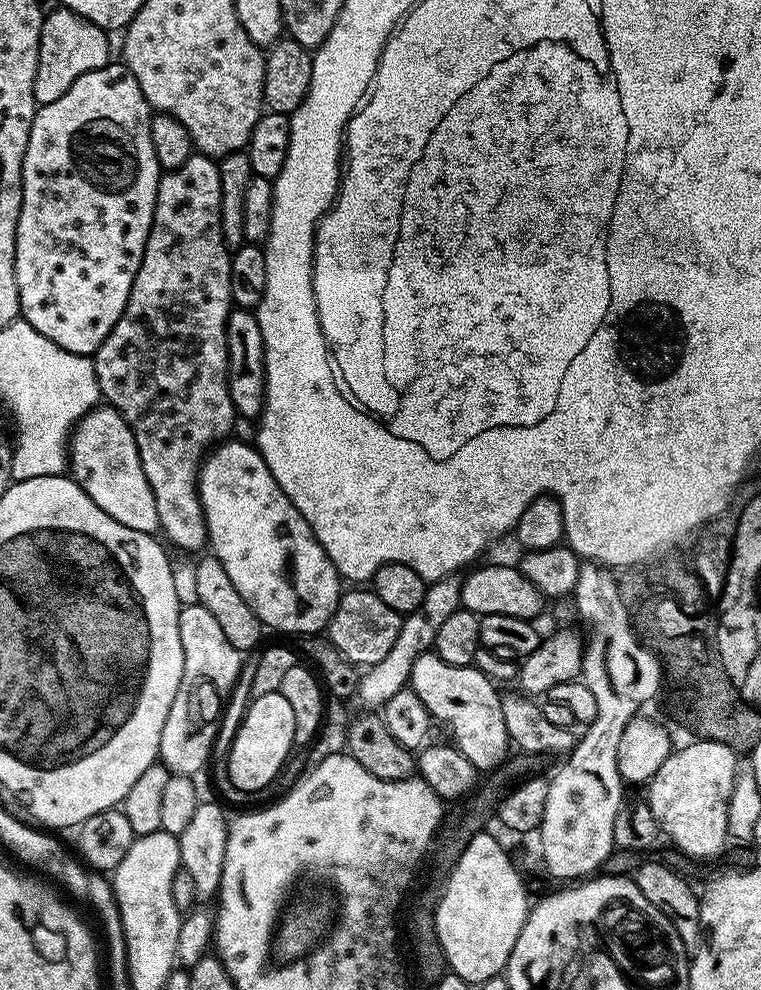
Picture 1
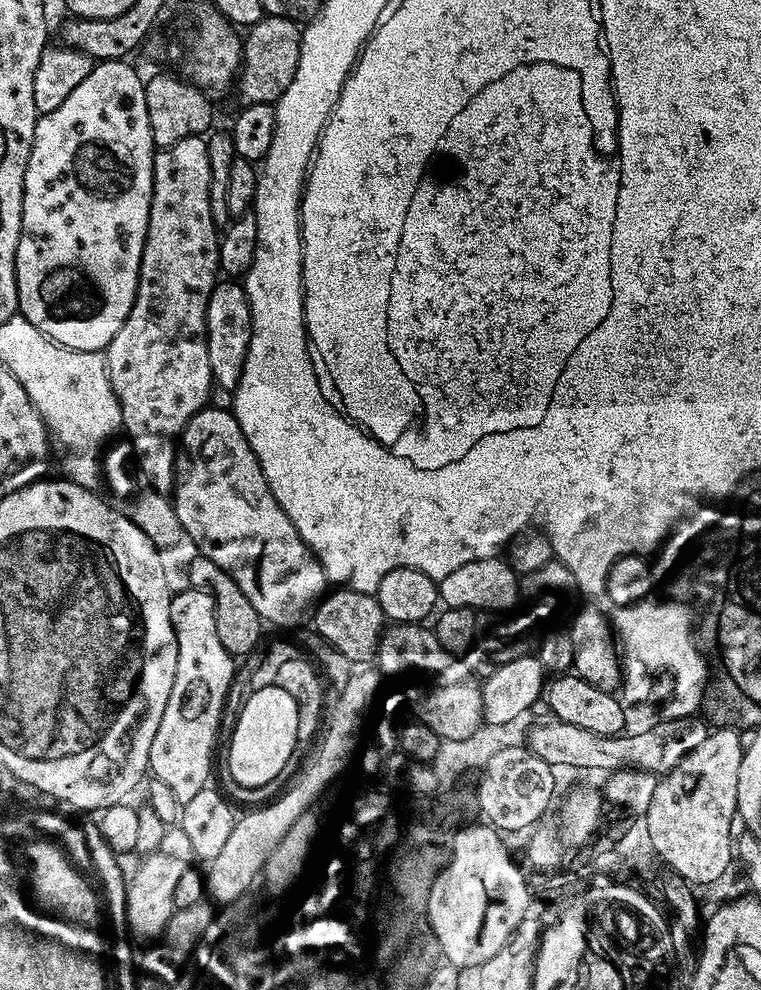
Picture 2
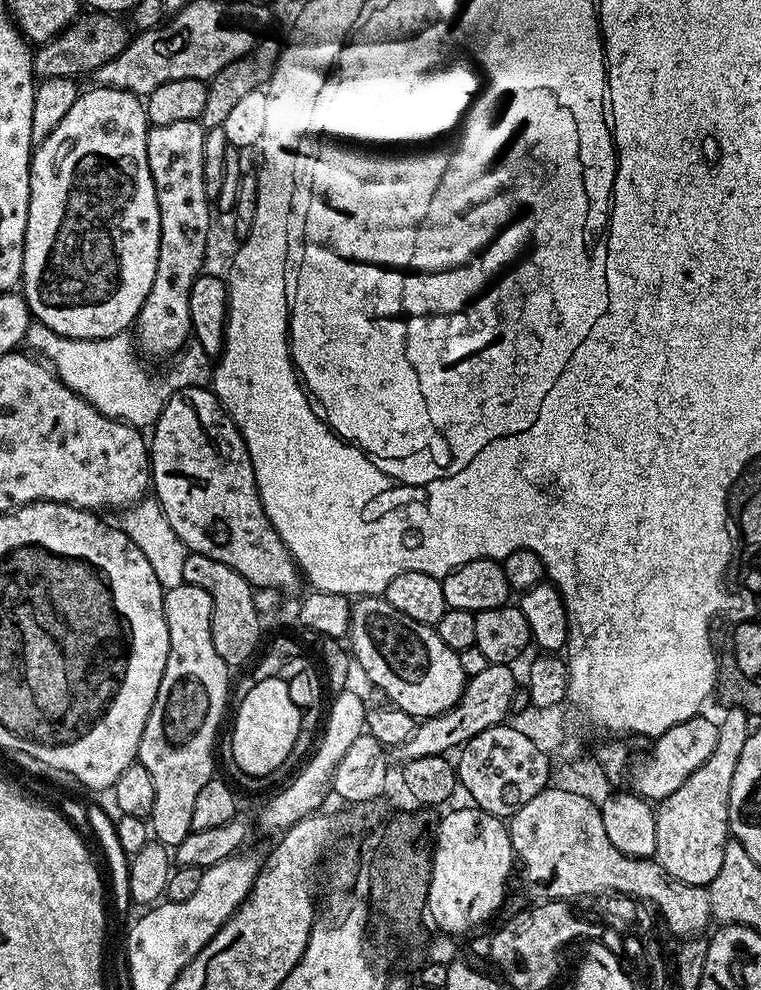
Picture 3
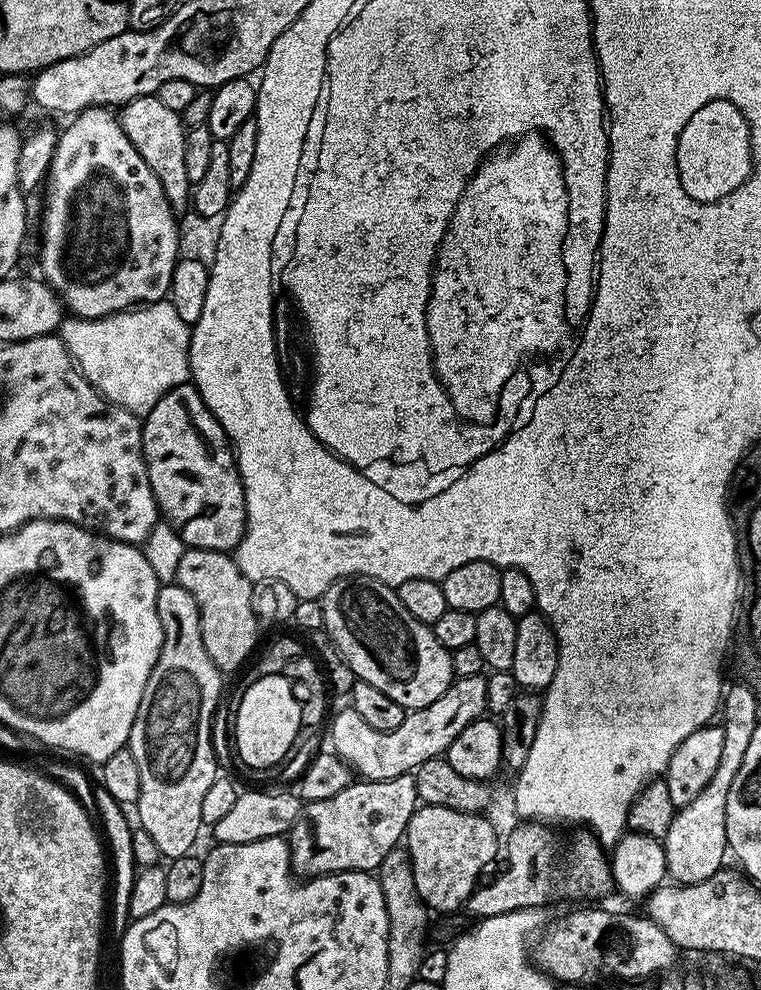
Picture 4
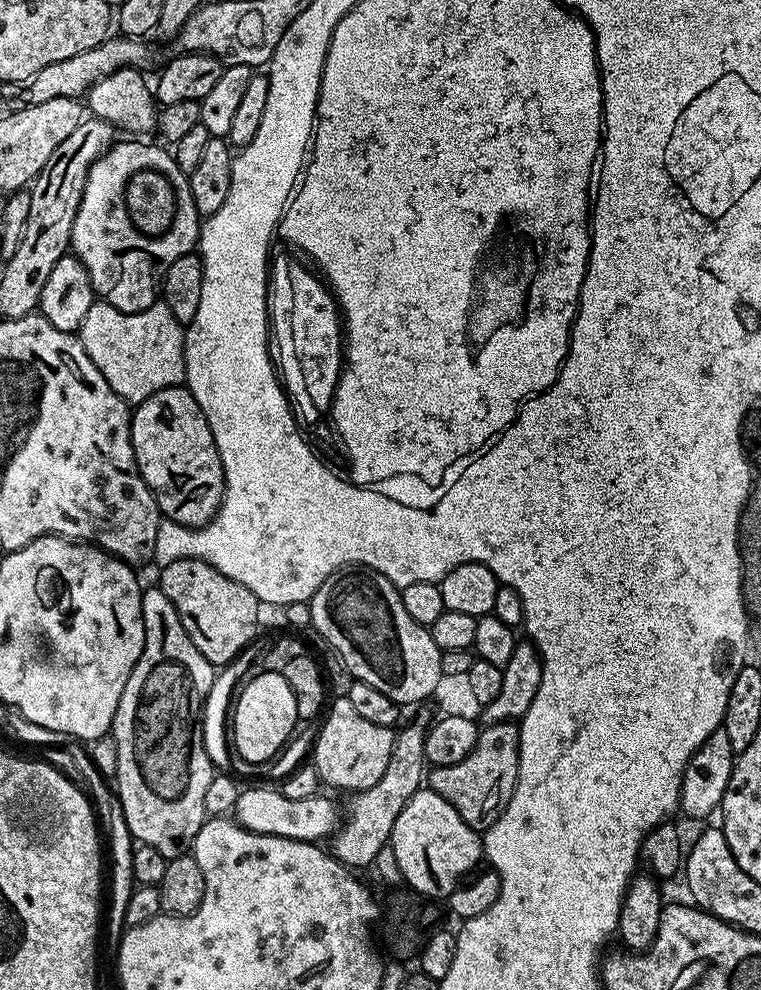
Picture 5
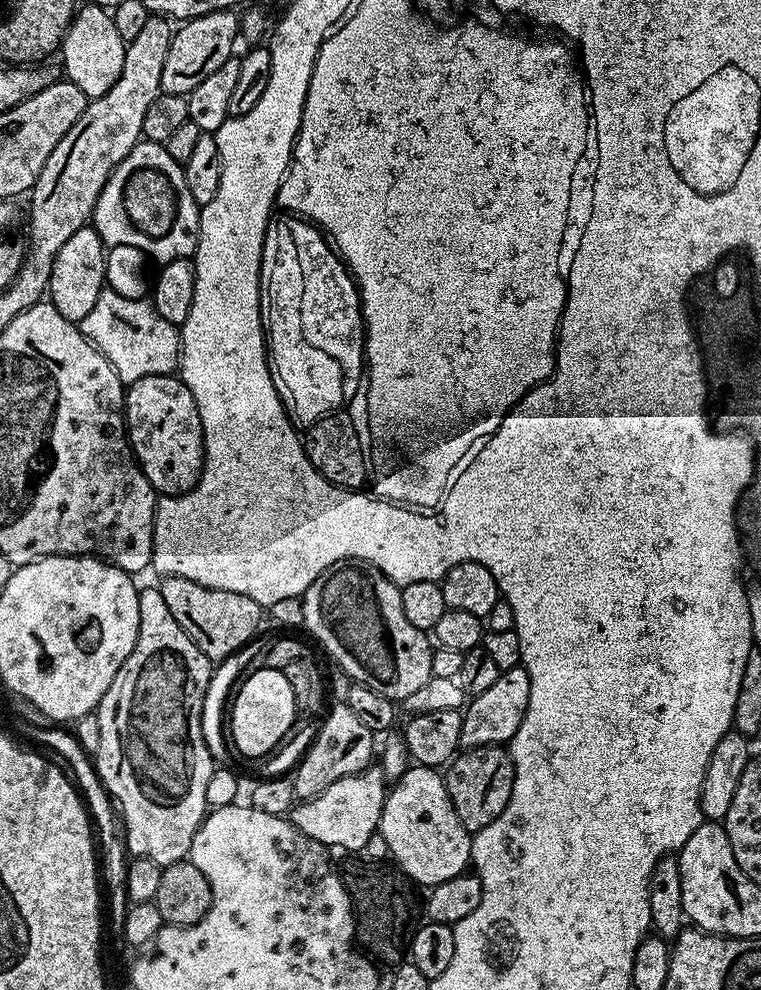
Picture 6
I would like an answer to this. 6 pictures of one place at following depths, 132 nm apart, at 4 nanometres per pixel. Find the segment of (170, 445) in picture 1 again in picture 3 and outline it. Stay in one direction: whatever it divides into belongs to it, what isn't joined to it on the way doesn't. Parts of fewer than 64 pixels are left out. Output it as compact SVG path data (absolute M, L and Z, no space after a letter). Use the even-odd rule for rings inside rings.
M199 120L157 124L148 129L146 158L158 198L160 245L154 286L150 286L150 294L146 294L146 302L136 315L134 325L135 347L148 356L172 356L180 352L192 336L190 286L201 275L203 268L200 267L208 252L208 227L212 224L202 158L205 131Z

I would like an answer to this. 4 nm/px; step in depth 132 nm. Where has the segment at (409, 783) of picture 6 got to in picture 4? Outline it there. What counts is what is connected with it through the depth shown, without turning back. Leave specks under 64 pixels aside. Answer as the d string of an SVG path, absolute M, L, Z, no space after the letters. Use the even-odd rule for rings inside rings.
M420 806L410 818L406 833L406 849L412 860L414 884L420 899L429 909L437 908L444 914L452 914L455 908L463 909L470 894L481 879L480 871L496 856L496 832L483 815L475 812L459 812L442 806Z

